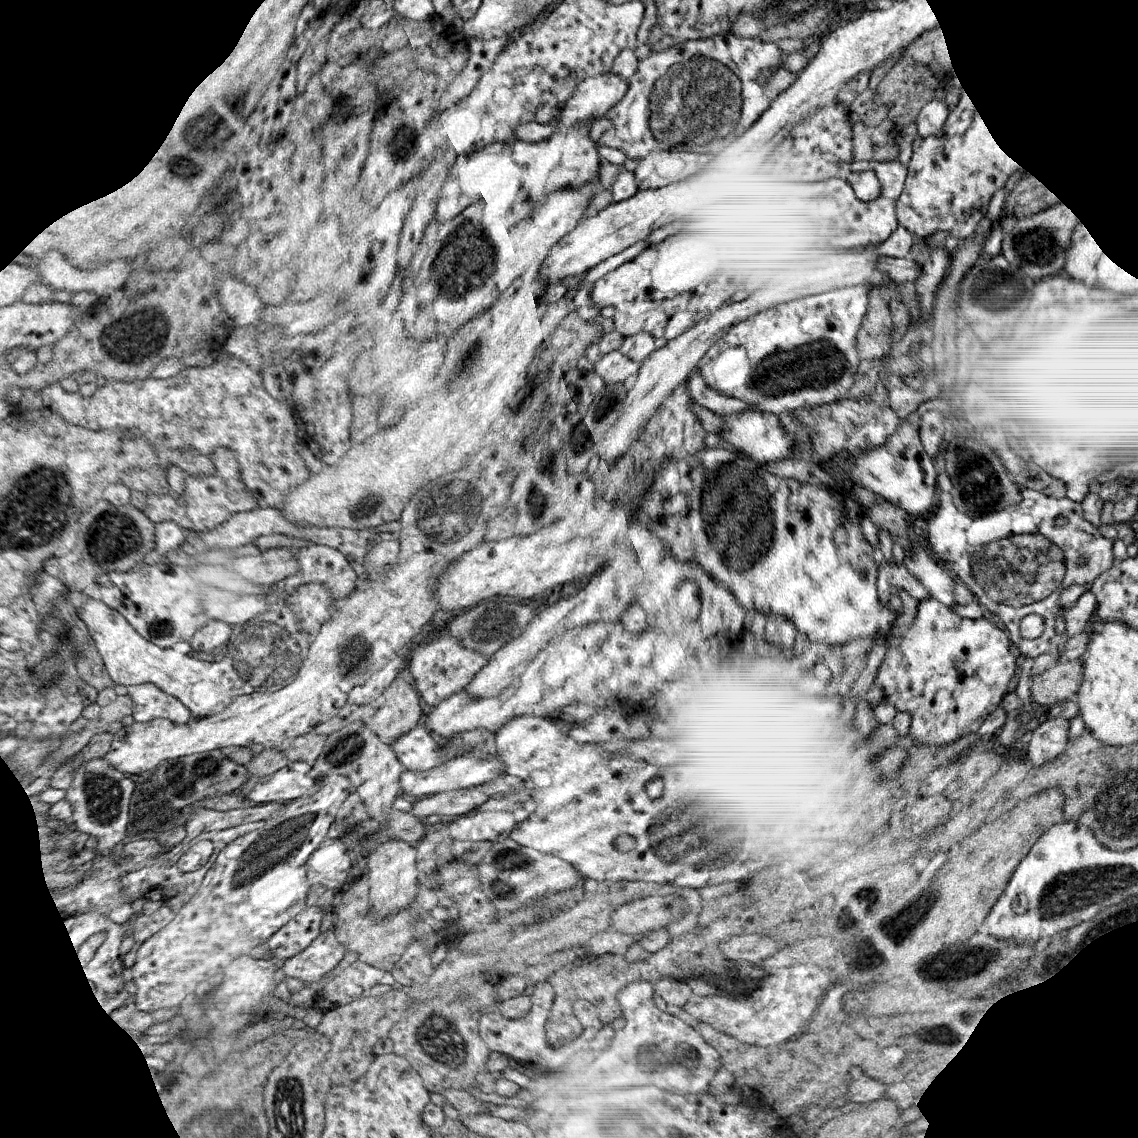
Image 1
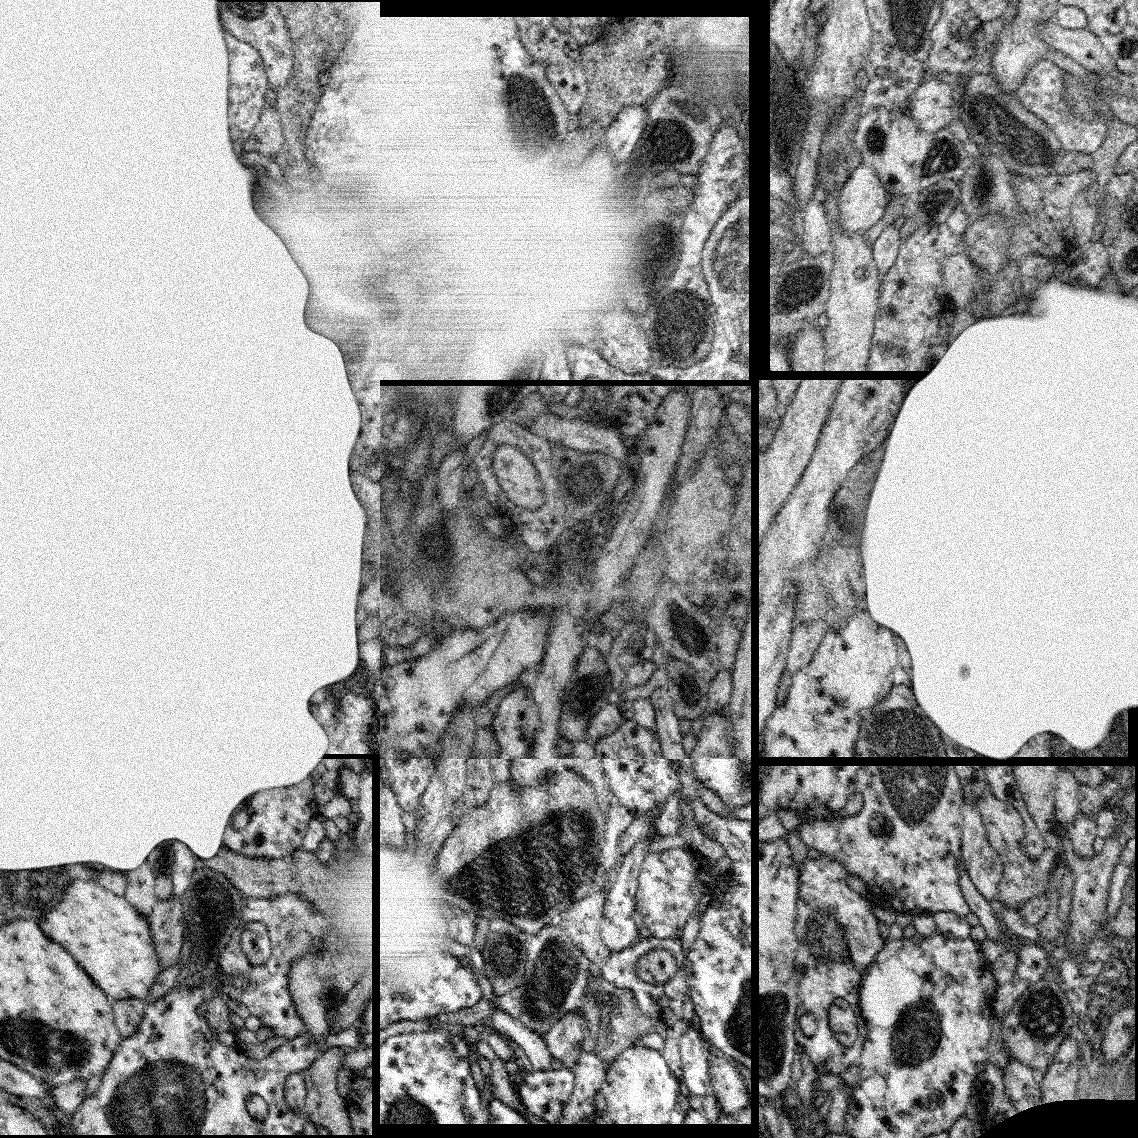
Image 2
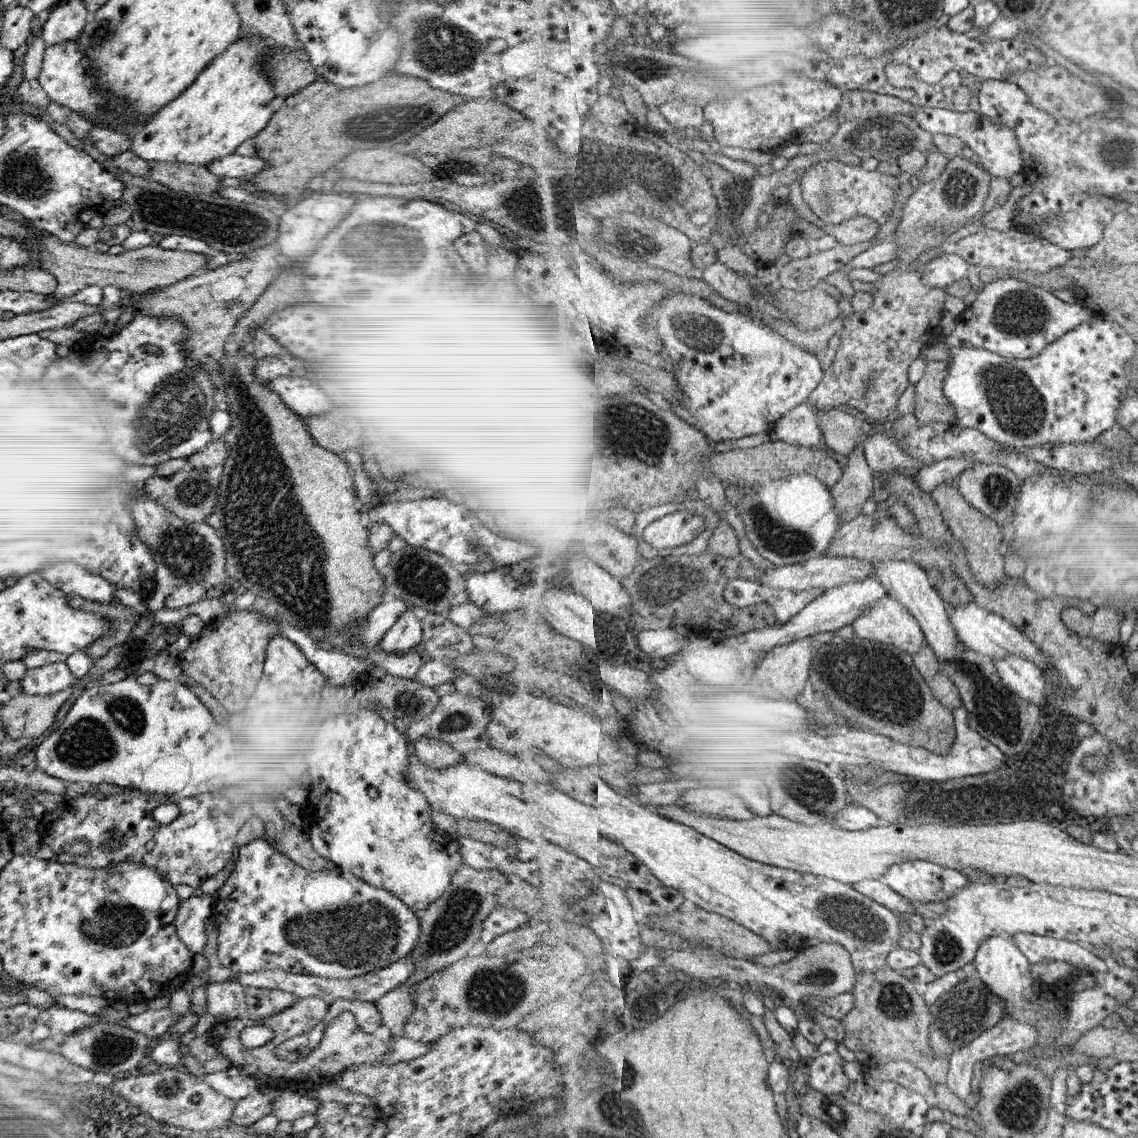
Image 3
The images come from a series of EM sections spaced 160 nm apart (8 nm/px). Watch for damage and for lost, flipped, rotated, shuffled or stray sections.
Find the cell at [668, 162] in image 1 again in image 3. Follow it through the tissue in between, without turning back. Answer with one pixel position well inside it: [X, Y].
[162, 740]

